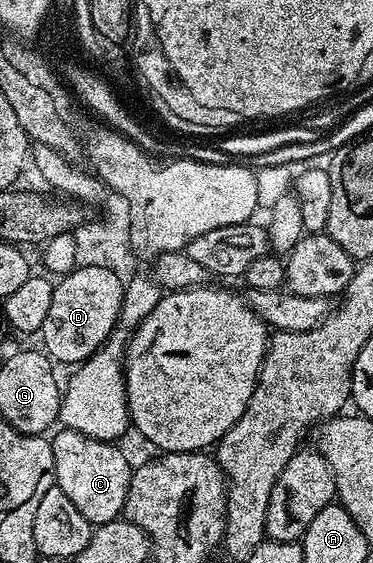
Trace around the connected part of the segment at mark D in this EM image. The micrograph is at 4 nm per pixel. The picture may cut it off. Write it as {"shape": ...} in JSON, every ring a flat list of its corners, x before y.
{"shape":[[76,266,55,283,54,297,50,299,50,308,46,312,46,324,42,324,38,335,39,341,44,341,44,353,53,363,87,362,120,321,124,288,118,276,102,267]]}

